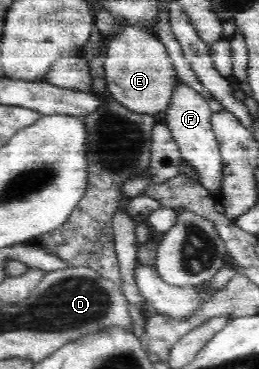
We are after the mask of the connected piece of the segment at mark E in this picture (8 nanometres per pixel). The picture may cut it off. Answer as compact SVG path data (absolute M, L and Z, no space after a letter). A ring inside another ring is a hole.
M127 26L106 46L104 72L112 98L135 113L154 116L166 111L175 85L176 69L164 43L141 26Z

